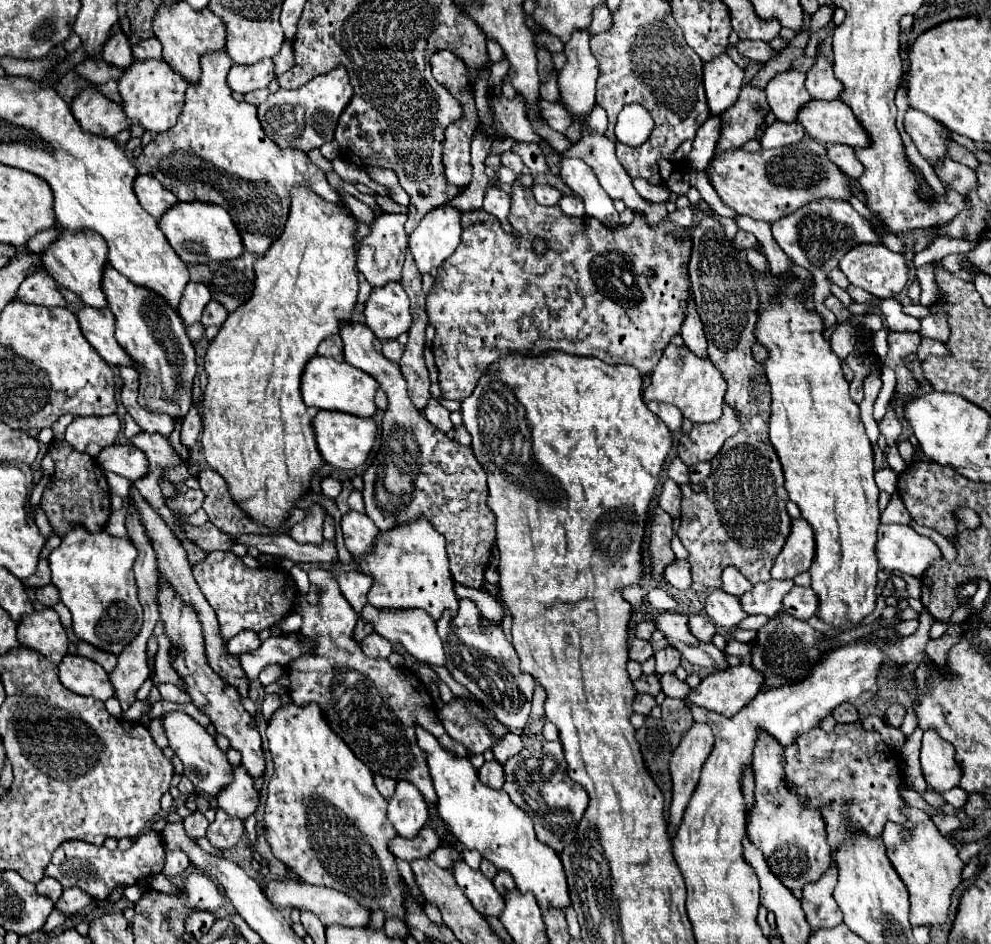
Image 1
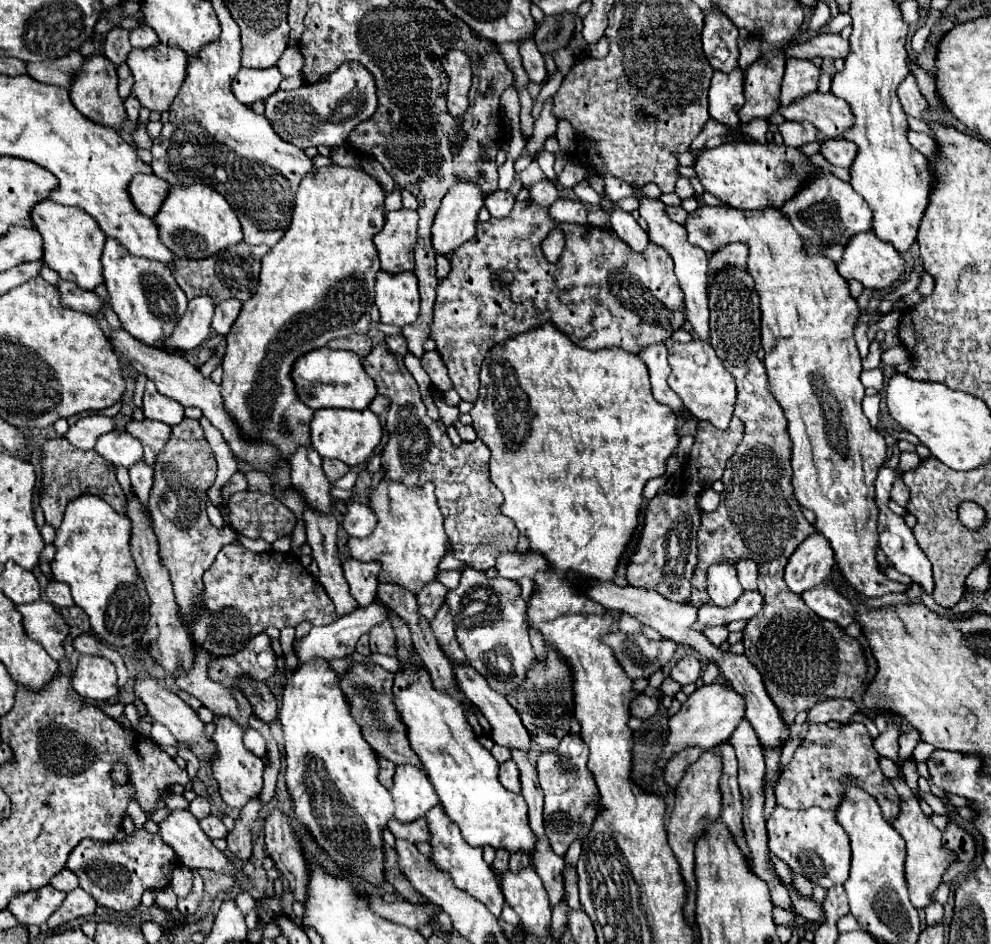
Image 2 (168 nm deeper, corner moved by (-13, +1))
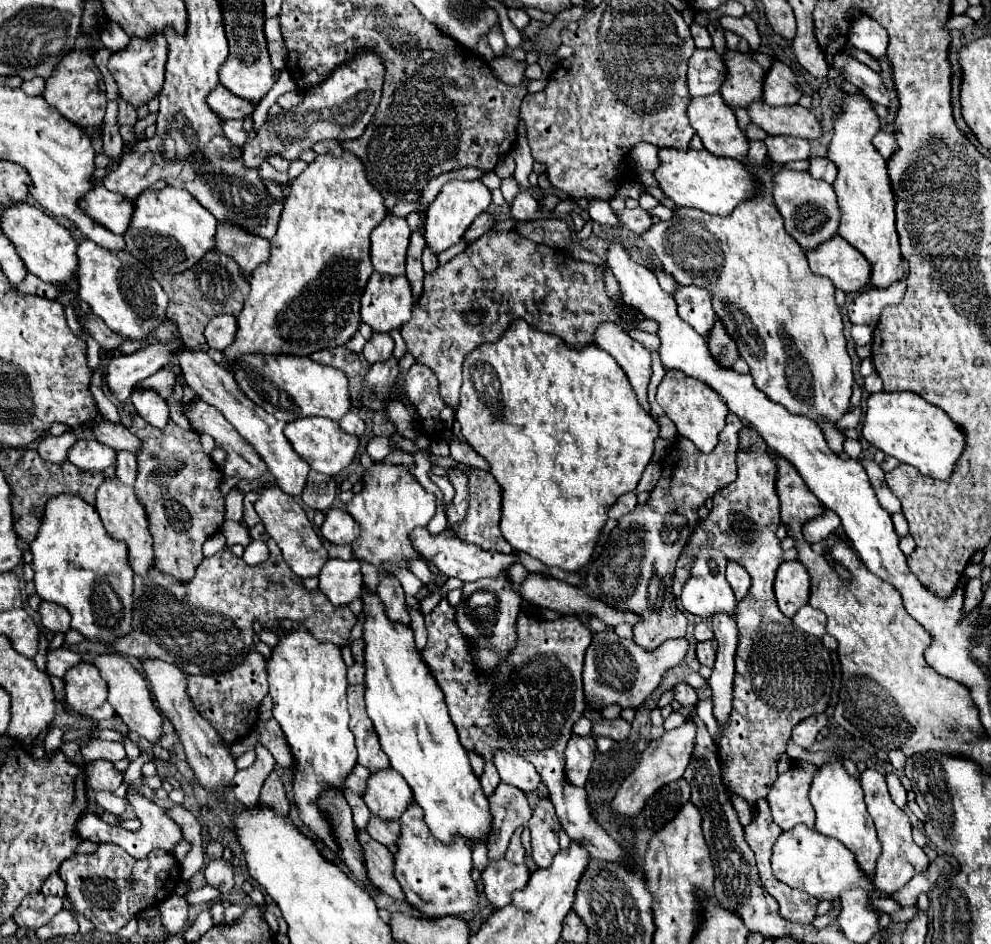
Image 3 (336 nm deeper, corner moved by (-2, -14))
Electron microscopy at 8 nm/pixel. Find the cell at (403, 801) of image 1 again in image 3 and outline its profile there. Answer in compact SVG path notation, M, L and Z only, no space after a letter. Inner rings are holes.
M387 767L385 771L371 773L363 801L373 815L395 821L401 817L401 811L405 811L413 801L413 793L401 775Z

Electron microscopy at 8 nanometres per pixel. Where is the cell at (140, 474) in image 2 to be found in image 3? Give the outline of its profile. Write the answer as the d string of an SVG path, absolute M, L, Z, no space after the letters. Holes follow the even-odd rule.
M119 451L117 453L117 477L125 485L133 485L135 483L135 471L137 471L135 455L129 451Z

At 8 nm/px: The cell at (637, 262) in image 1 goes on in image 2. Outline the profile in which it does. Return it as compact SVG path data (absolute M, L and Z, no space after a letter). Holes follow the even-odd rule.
M522 200L516 202L510 216L508 218L490 218L488 222L478 222L478 230L476 236L468 242L462 244L454 254L452 254L452 270L450 274L440 280L438 288L436 288L436 304L434 304L434 322L432 322L432 338L436 340L436 350L442 354L442 360L450 372L450 380L454 384L454 390L460 394L462 400L466 402L474 402L480 390L480 364L484 362L486 354L498 344L504 342L512 336L518 336L522 332L528 332L532 328L540 328L544 324L552 324L556 326L560 332L564 332L564 336L568 336L576 346L586 348L586 350L604 350L604 348L622 348L630 354L638 354L640 350L648 348L650 344L658 344L658 342L666 342L678 328L682 328L684 324L684 292L680 292L680 284L676 280L676 274L672 272L672 258L668 256L668 252L664 252L664 248L660 248L658 244L648 244L648 248L644 252L632 252L632 248L628 248L628 244L624 244L616 232L612 232L610 228L598 228L598 226L590 226L590 224L552 224L552 218L548 216L548 208L540 208L540 204L532 204L530 200ZM560 228L566 236L566 248L564 254L560 256L560 260L556 264L550 264L542 250L540 250L540 242L554 230Z

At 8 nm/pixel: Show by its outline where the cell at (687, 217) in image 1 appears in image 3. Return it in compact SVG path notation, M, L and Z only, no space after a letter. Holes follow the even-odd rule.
M625 207L621 211L615 211L615 215L617 215L621 227L627 227L627 229L631 229L637 235L645 233L653 225L651 223L651 215L645 213L641 207L635 207L635 209L627 209Z

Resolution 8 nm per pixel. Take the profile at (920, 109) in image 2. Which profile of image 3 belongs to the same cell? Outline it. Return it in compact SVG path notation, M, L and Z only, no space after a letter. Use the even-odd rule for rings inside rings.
M839 53L835 57L833 67L841 69L843 77L849 83L853 83L855 87L859 87L871 101L889 107L889 93L881 81L881 77L873 69L869 69L867 65L863 65L861 61L857 61L845 53Z

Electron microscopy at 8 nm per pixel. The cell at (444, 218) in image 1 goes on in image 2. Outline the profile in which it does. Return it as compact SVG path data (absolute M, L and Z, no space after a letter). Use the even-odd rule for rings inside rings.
M458 182L448 190L432 224L432 246L436 254L448 256L460 244L472 240L482 204L484 194L476 184Z

